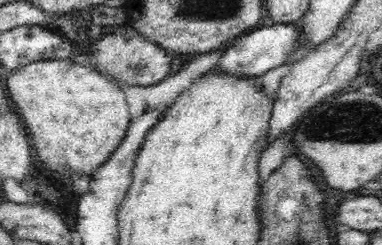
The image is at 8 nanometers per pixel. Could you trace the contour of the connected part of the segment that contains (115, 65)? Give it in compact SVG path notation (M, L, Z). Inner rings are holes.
M121 28L117 34L107 34L107 36L101 36L97 42L95 42L95 46L93 46L93 50L95 50L95 54L93 56L87 56L89 60L87 60L87 66L95 66L97 64L97 70L101 73L107 72L109 76L113 76L113 78L119 78L119 80L125 80L127 84L137 84L137 87L147 88L149 86L153 86L153 84L159 83L159 80L164 80L165 76L171 72L171 60L173 59L173 54L171 54L172 58L167 56L165 52L165 48L159 48L157 42L151 42L150 39L144 38L142 34L139 34L137 30L134 28Z

